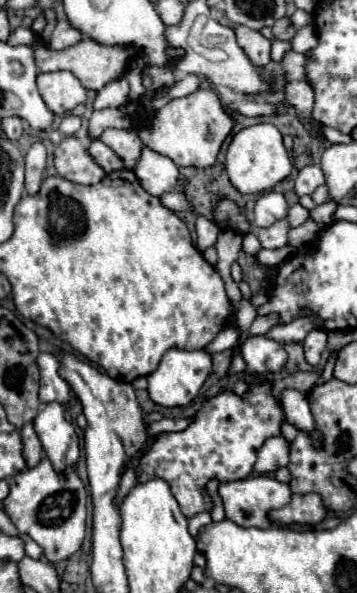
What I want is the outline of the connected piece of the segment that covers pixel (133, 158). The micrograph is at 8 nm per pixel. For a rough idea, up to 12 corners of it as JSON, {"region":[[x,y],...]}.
{"region":[[107,128],[101,140],[113,148],[127,168],[141,154],[141,138],[135,130]]}

